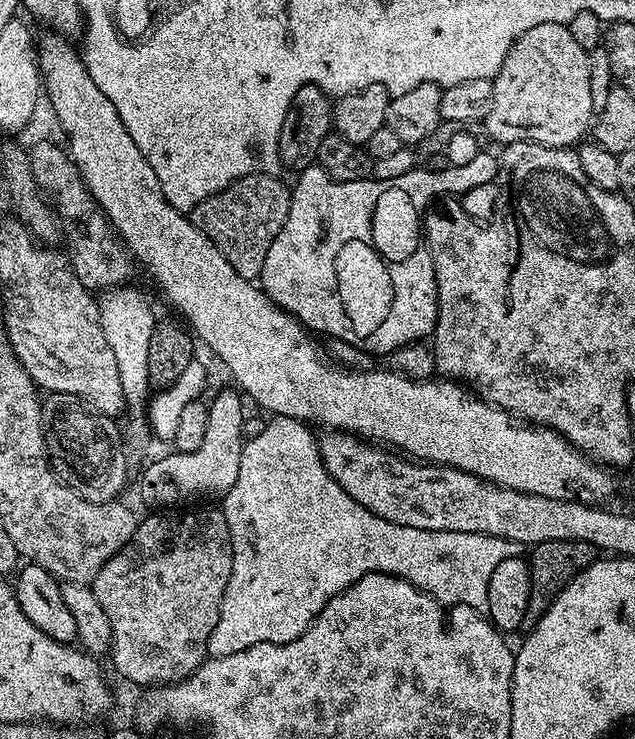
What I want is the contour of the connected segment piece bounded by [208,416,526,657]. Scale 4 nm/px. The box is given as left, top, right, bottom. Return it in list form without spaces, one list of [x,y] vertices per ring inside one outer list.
[[[272,416],[269,421],[269,424],[253,440],[252,437],[245,439],[242,462],[238,462],[238,482],[234,482],[234,486],[222,500],[222,511],[230,526],[230,538],[232,539],[232,569],[230,570],[230,582],[226,582],[226,594],[222,598],[222,610],[218,614],[218,626],[214,626],[214,634],[210,634],[209,657],[238,654],[238,650],[246,650],[255,644],[294,642],[312,625],[316,615],[328,605],[330,598],[334,598],[351,584],[357,584],[363,576],[371,572],[384,572],[388,576],[402,578],[420,589],[421,592],[425,592],[427,596],[433,596],[442,605],[461,604],[462,606],[470,606],[475,612],[487,613],[490,574],[494,574],[498,562],[502,562],[511,556],[523,557],[526,552],[525,545],[486,534],[418,530],[410,526],[398,526],[394,522],[386,522],[370,510],[363,508],[358,502],[354,502],[354,498],[350,498],[350,494],[346,494],[346,490],[342,490],[342,486],[338,486],[338,482],[334,482],[334,478],[326,470],[326,466],[320,458],[320,446],[317,437],[315,435],[312,437],[313,429],[305,421],[286,418],[285,416]]]

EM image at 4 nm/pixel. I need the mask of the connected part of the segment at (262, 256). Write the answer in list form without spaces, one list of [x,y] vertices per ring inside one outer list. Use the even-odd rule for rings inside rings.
[[[265,172],[238,178],[218,194],[198,202],[198,206],[190,213],[192,223],[198,226],[198,230],[202,230],[202,234],[206,234],[206,238],[210,238],[210,242],[214,242],[214,246],[218,246],[226,262],[230,262],[230,266],[234,266],[234,270],[238,270],[238,274],[242,274],[242,278],[247,280],[255,281],[259,277],[262,262],[266,262],[266,254],[270,251],[270,242],[278,238],[278,230],[282,230],[290,214],[292,194],[289,185],[287,183],[284,185],[280,179],[279,175],[268,176]]]

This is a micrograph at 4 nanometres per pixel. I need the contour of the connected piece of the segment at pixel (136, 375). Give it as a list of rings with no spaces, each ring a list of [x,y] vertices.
[[[121,286],[107,289],[99,297],[102,334],[114,350],[114,359],[118,362],[118,378],[122,378],[122,394],[129,405],[143,409],[150,396],[148,383],[148,351],[150,334],[154,330],[157,317],[152,316],[152,308],[144,301],[144,296],[133,286]]]

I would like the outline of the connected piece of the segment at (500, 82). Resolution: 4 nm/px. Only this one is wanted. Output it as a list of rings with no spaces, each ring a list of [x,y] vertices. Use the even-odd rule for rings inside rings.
[[[543,24],[526,30],[510,46],[500,67],[500,73],[492,80],[494,86],[494,107],[486,121],[486,132],[497,140],[500,146],[514,142],[534,142],[547,148],[567,148],[585,139],[594,120],[590,102],[590,53],[578,46],[566,24]]]

